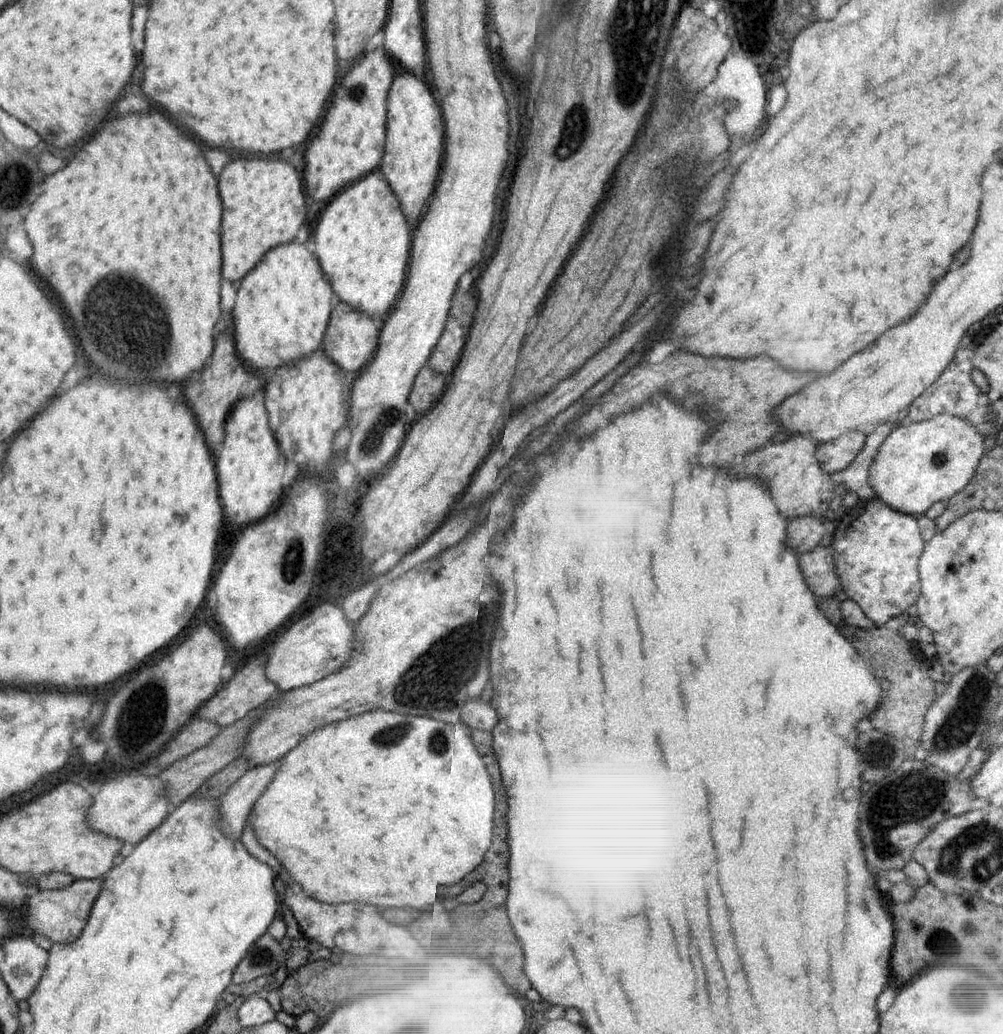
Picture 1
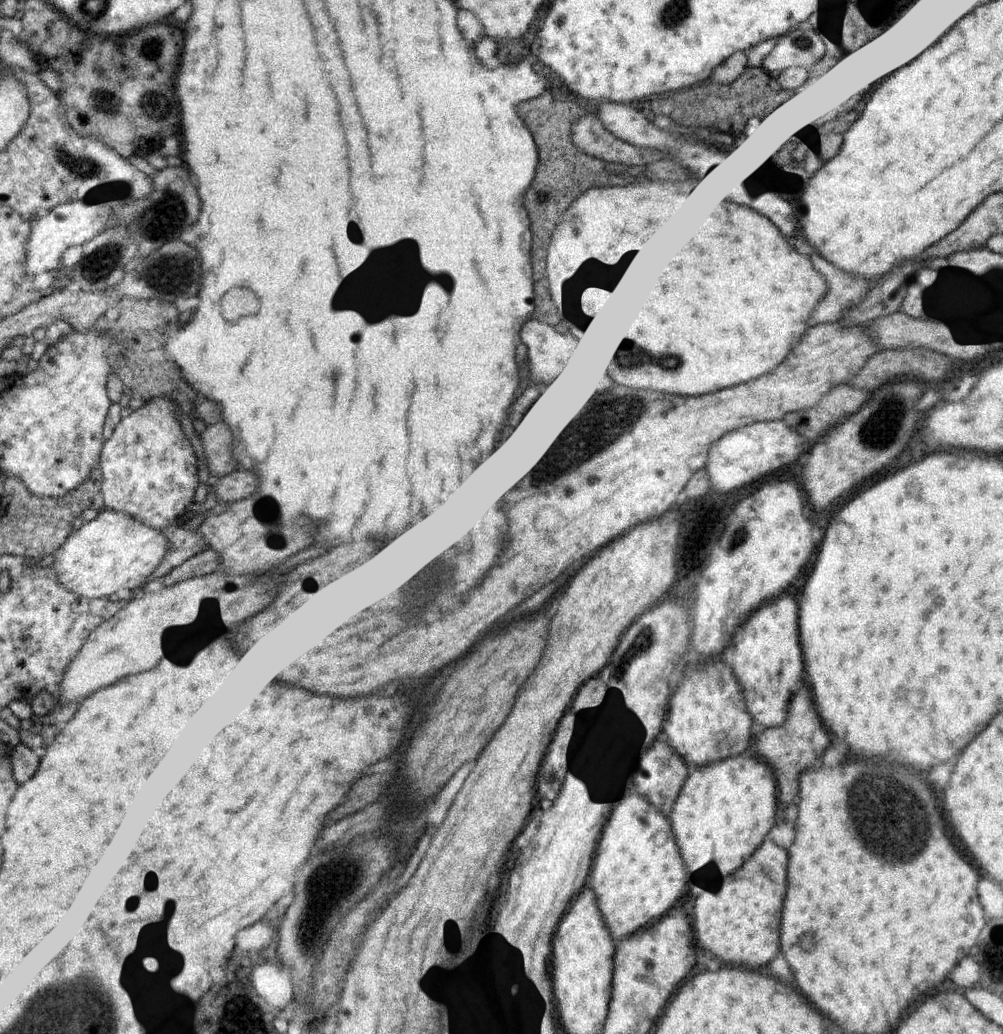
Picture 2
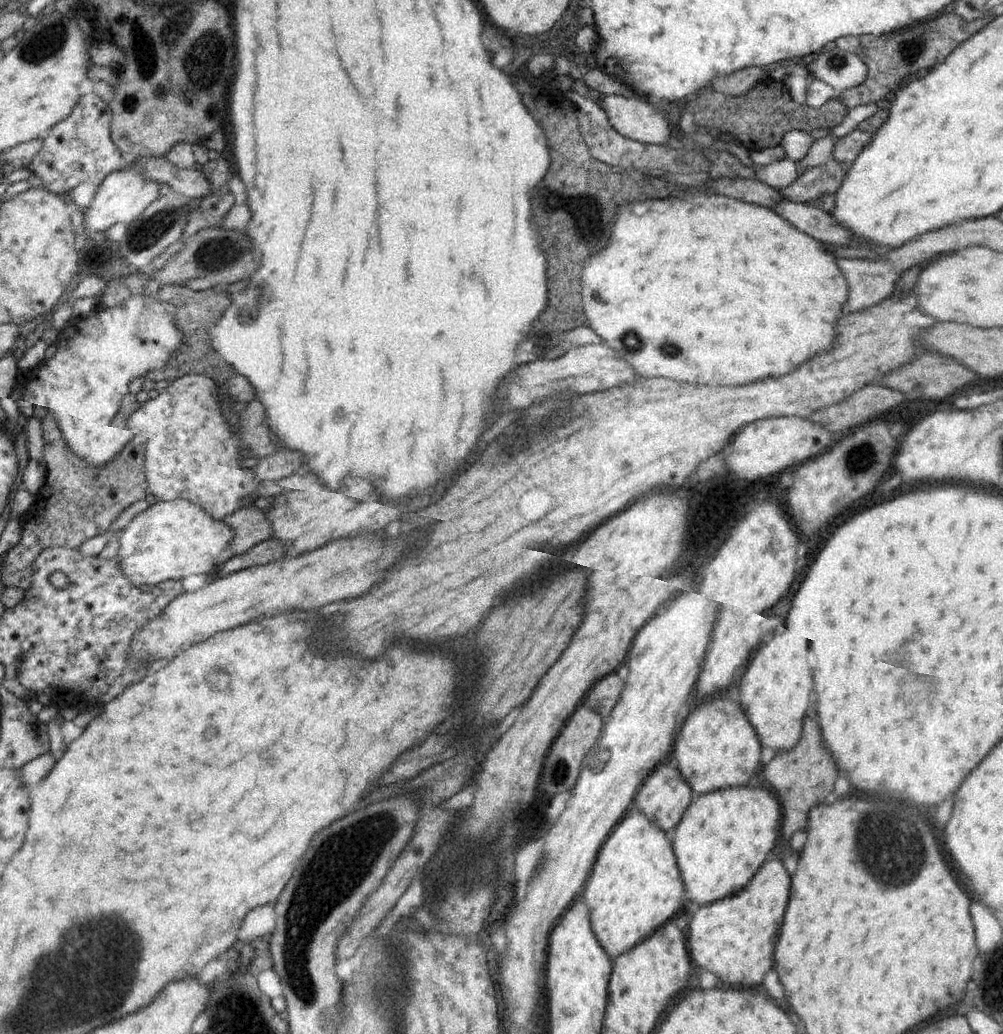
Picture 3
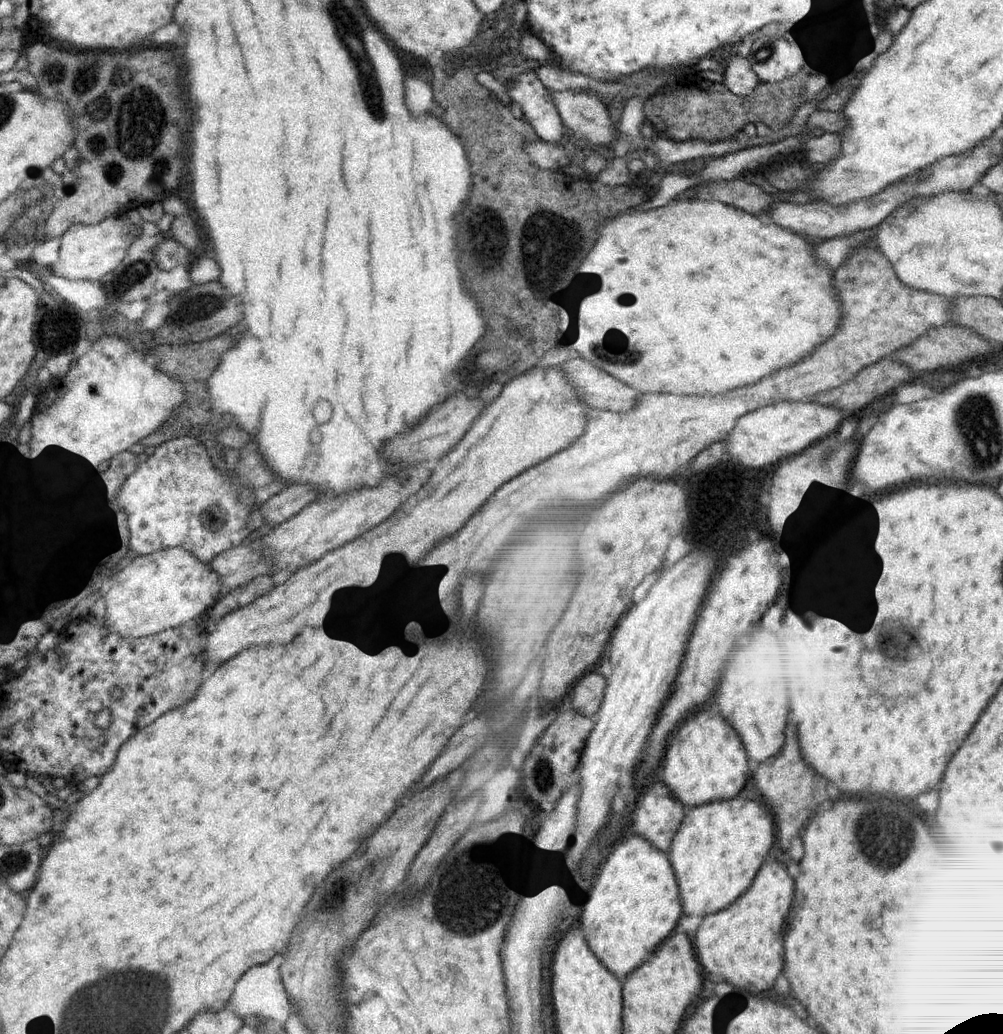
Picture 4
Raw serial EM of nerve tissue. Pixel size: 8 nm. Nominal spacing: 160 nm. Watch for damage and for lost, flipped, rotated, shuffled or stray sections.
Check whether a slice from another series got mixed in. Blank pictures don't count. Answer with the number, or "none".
none

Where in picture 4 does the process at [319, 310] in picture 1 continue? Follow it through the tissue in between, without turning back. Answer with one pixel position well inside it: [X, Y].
[721, 846]

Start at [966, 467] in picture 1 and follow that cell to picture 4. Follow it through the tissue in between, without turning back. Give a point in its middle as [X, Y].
[160, 592]

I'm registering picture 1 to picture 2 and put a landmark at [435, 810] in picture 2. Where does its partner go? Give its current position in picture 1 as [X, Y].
[582, 257]

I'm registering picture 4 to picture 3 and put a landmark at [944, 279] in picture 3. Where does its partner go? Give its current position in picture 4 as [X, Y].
[902, 255]

